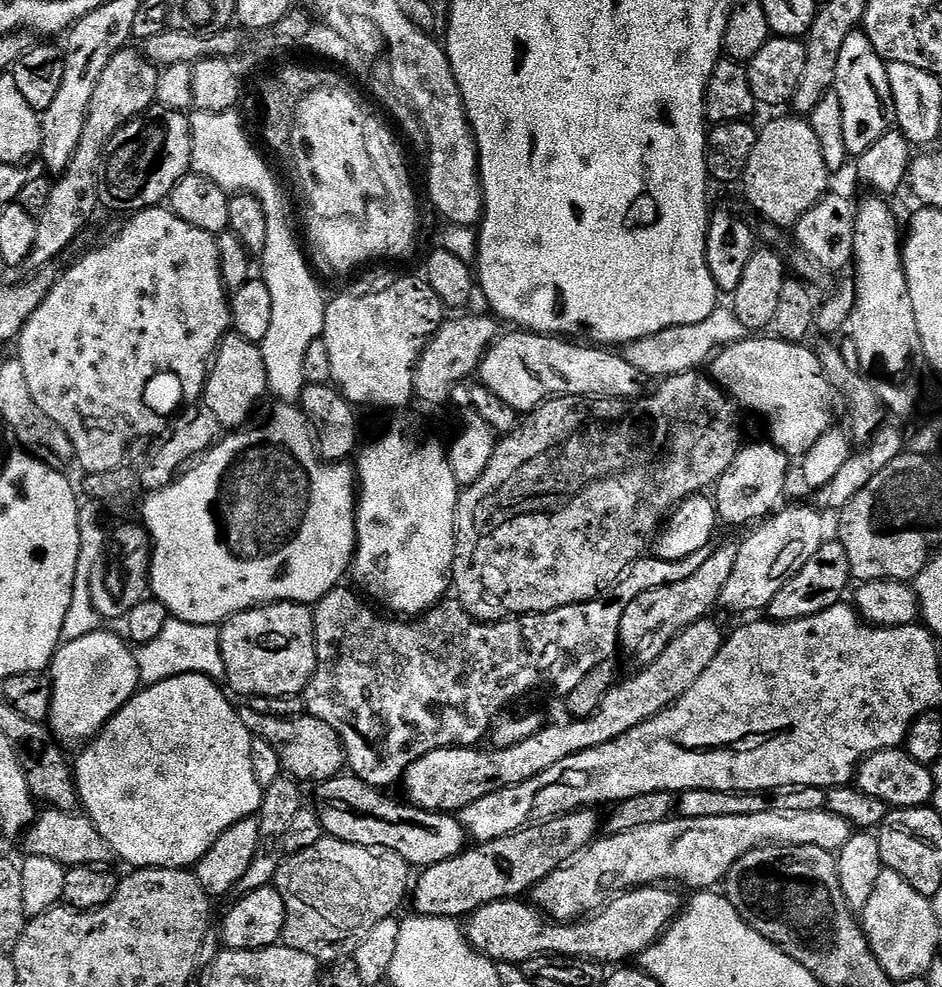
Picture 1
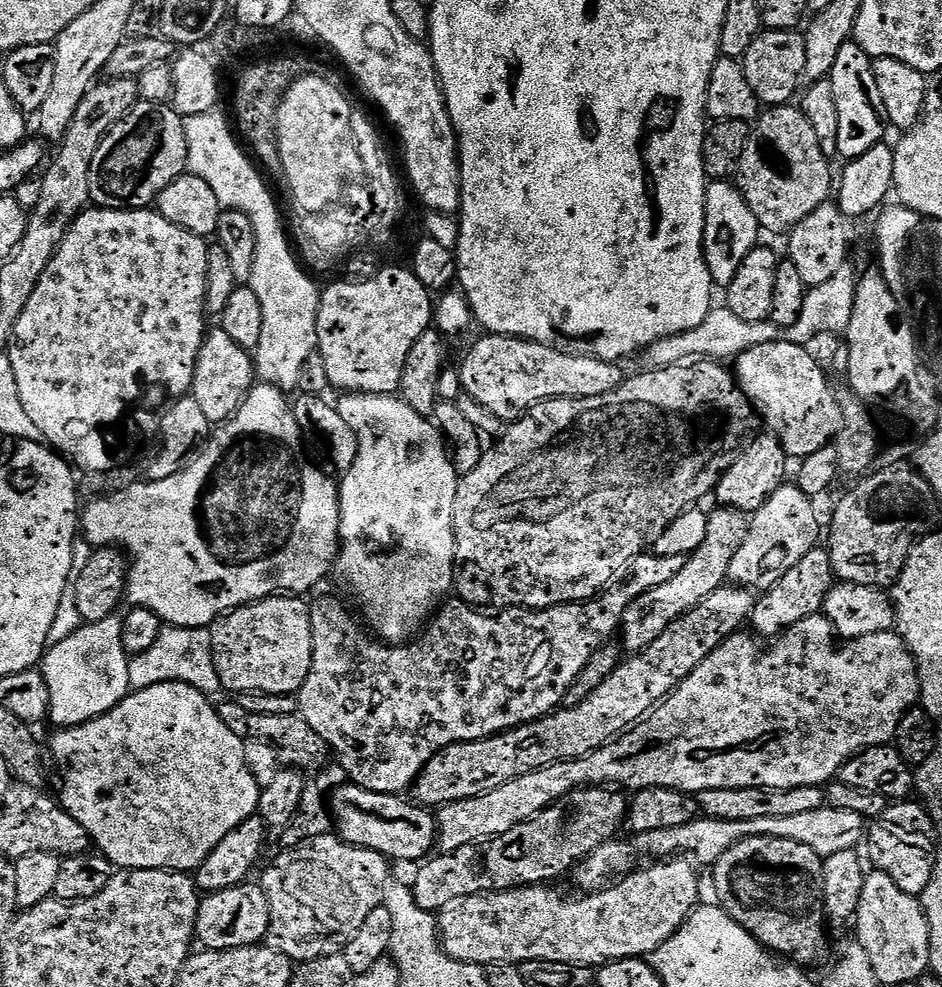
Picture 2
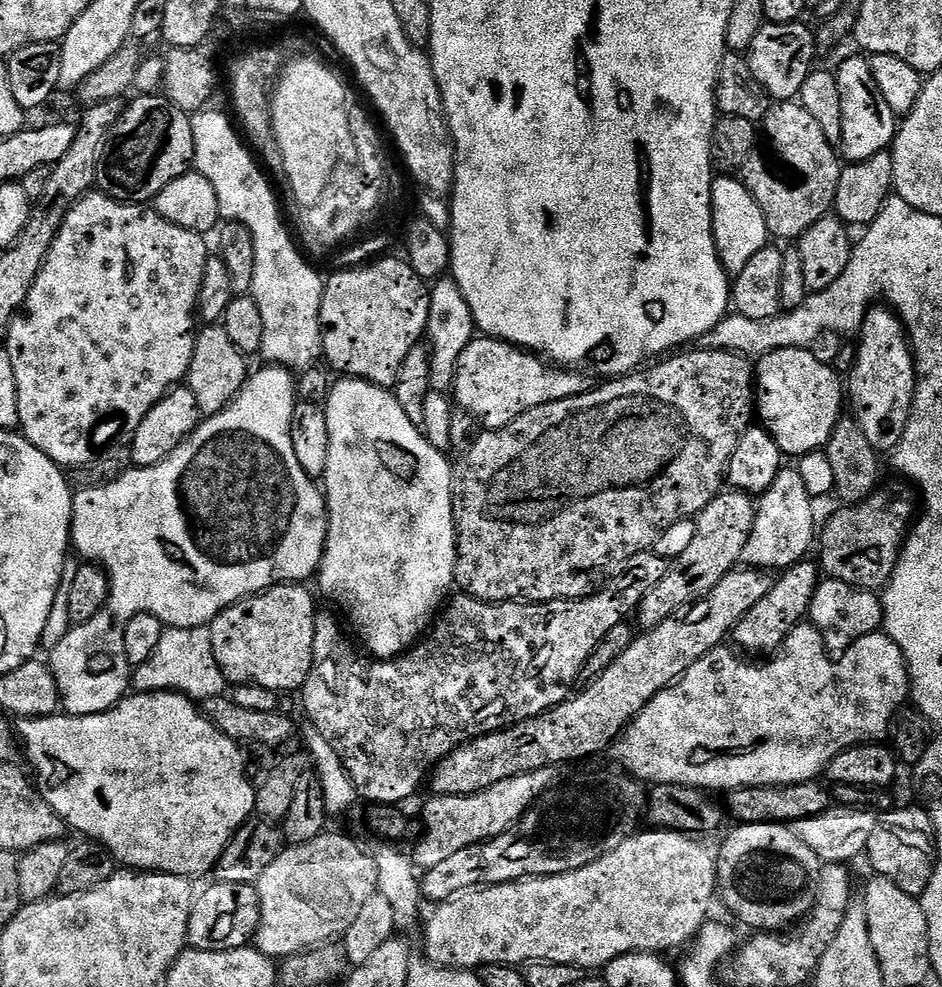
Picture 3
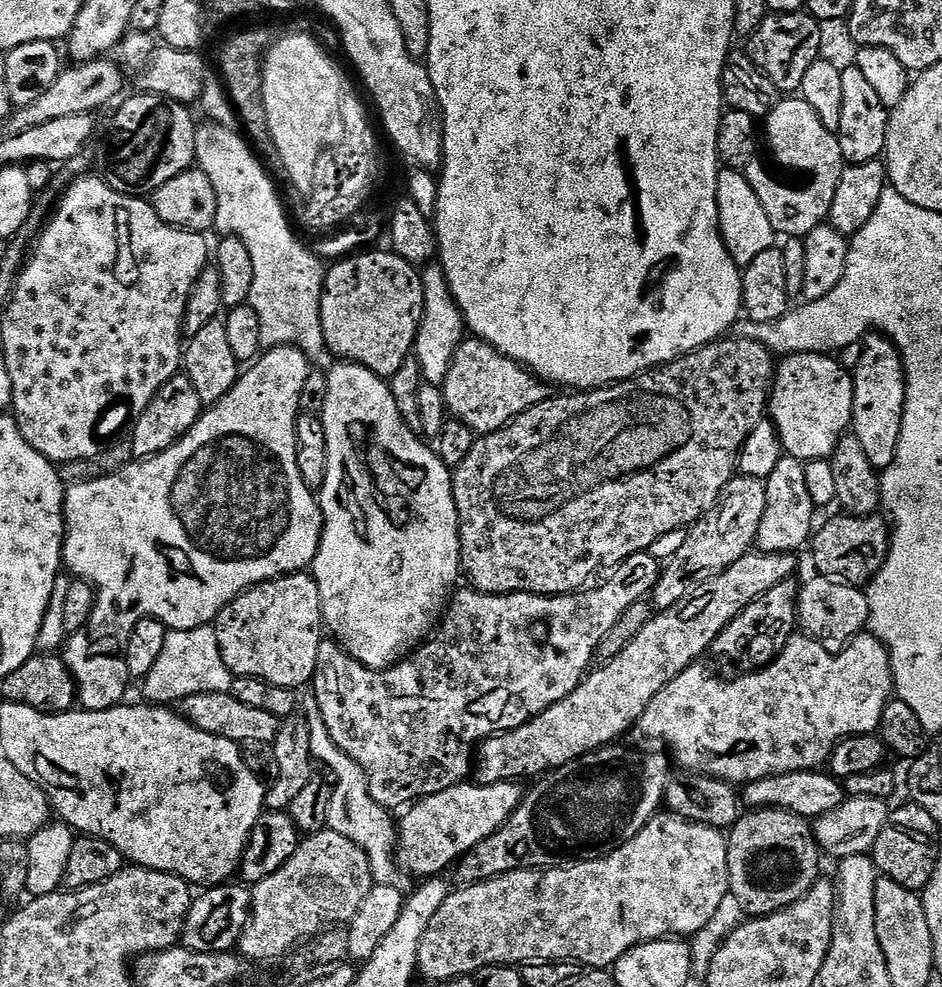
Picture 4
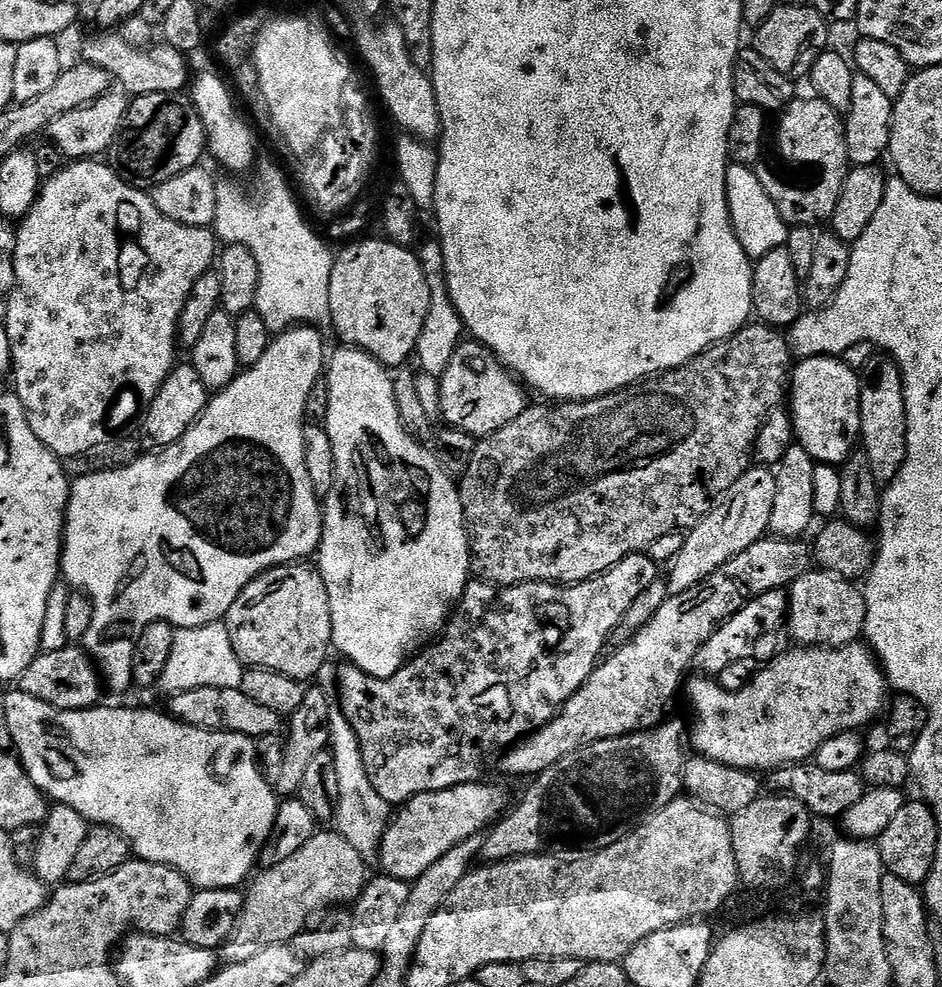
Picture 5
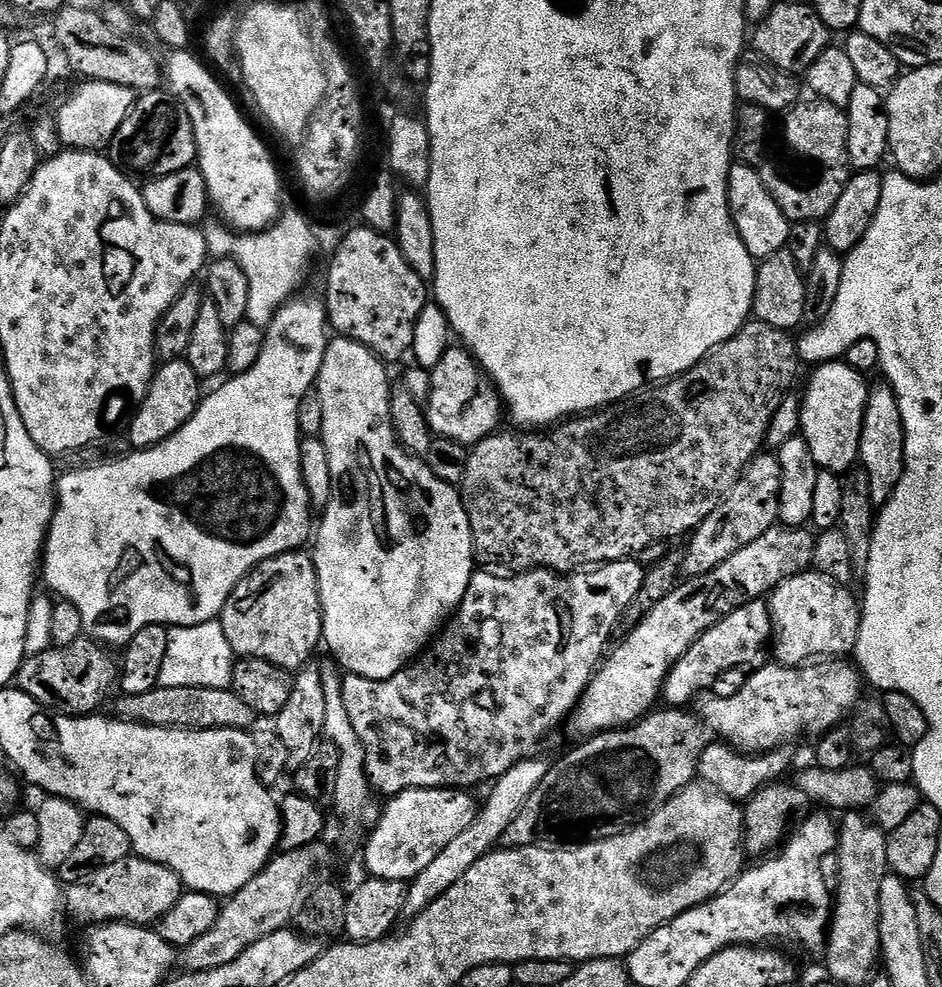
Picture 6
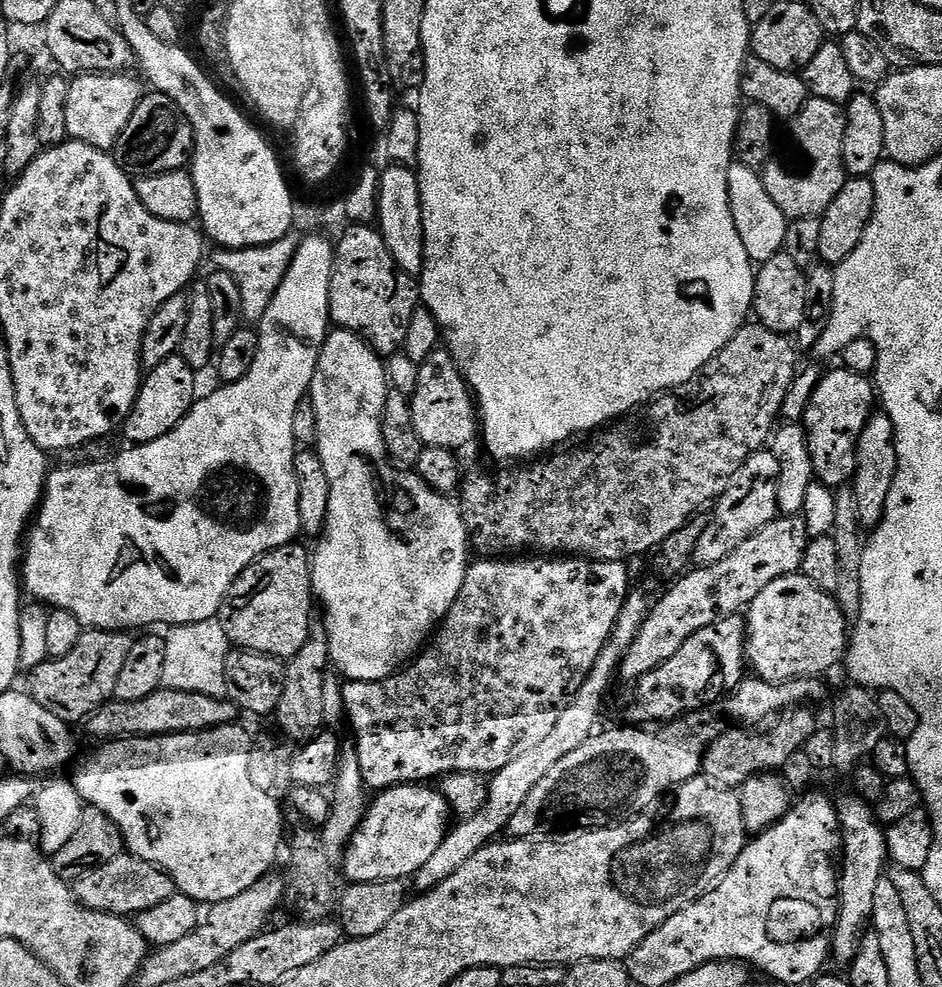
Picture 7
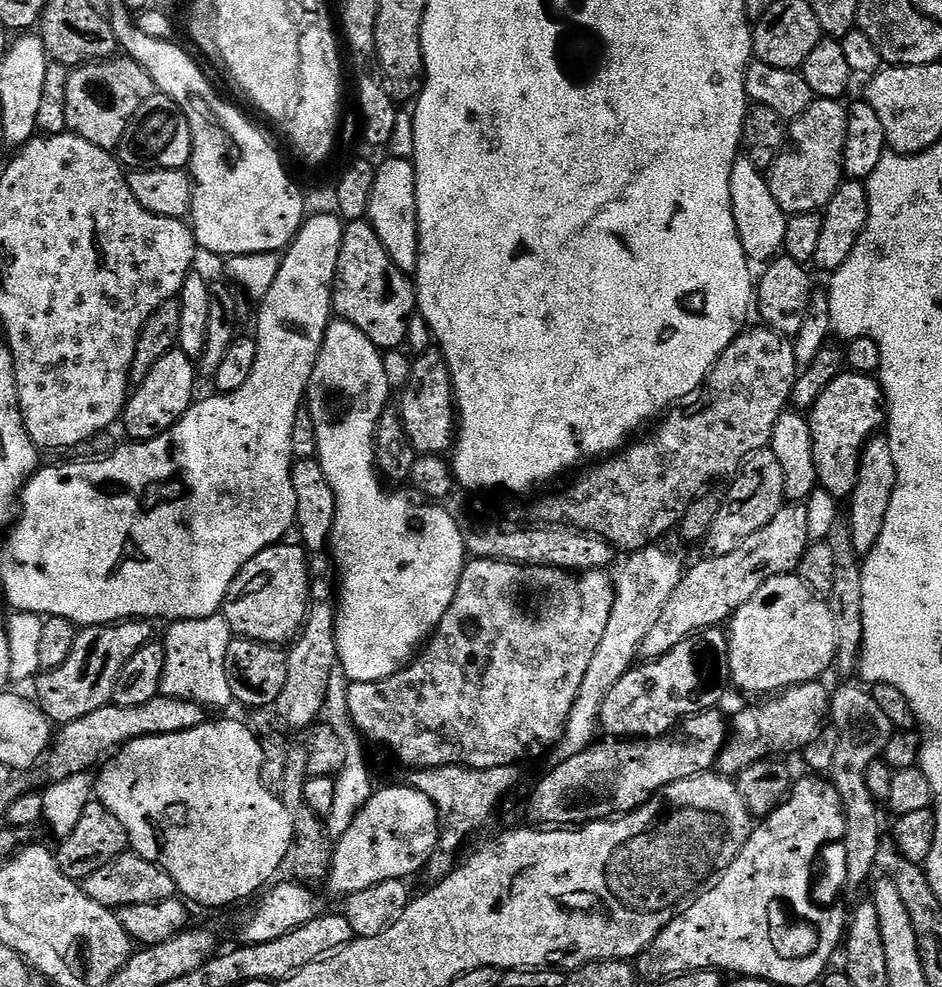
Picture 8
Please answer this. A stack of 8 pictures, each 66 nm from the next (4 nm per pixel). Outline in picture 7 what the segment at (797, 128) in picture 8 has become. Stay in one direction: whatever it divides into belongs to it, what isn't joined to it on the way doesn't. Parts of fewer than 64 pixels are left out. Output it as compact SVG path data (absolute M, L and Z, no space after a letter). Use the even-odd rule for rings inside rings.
M812 96L804 103L800 113L791 121L790 127L800 143L802 151L808 155L812 165L805 176L791 176L779 162L773 162L762 169L764 189L785 217L797 220L811 216L823 216L827 207L837 198L848 179L842 156L842 145L846 134L846 110L834 101L824 101Z

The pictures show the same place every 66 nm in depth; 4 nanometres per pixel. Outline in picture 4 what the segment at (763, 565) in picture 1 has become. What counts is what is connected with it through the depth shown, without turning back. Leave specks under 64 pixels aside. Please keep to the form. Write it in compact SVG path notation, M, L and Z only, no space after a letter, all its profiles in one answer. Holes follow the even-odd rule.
M782 458L771 476L768 477L766 483L768 486L768 501L766 502L766 510L760 523L760 529L756 535L755 547L761 552L799 553L799 548L803 544L805 547L814 535L814 523L812 524L812 519L815 518L816 509L818 509L818 504L813 500L811 490L808 486L805 465L799 460Z

